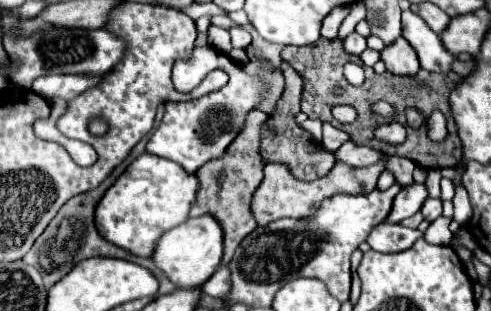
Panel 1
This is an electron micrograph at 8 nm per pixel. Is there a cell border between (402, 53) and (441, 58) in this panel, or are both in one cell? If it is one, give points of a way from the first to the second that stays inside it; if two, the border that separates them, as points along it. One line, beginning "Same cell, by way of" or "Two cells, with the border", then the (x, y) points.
Two cells, with the border (402, 37), (405, 38), (405, 41), (409, 42), (409, 45), (412, 46), (413, 49), (416, 51), (421, 69)

